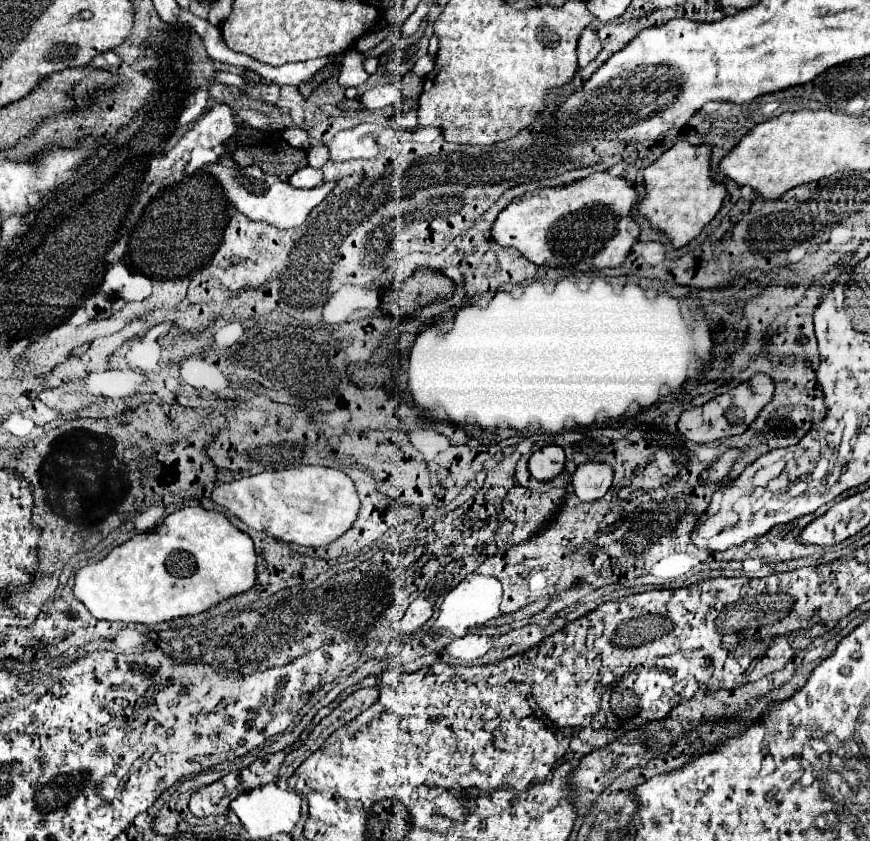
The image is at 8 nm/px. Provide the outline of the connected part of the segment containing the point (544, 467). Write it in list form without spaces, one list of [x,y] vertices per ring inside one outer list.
[[[548,445],[548,447],[532,453],[528,467],[530,467],[530,473],[534,479],[550,481],[564,471],[564,461],[566,461],[564,449],[558,445]]]

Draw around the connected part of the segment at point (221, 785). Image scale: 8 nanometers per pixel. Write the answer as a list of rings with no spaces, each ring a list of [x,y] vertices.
[[[228,773],[216,783],[206,785],[196,793],[192,793],[188,807],[196,817],[224,815],[232,799],[234,799],[234,773]]]

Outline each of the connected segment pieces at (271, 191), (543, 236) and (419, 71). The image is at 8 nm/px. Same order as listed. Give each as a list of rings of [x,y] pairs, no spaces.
[[[212,163],[212,165],[206,165],[204,169],[210,171],[222,183],[226,197],[240,213],[244,213],[252,221],[266,221],[278,229],[292,229],[292,227],[302,225],[306,221],[308,213],[318,203],[322,203],[326,199],[326,195],[336,187],[336,181],[326,181],[312,189],[296,189],[290,183],[280,181],[278,177],[266,175],[258,167],[238,169],[238,167],[226,167],[220,163]]]
[[[594,173],[586,179],[574,181],[562,187],[544,187],[536,193],[528,193],[520,199],[508,203],[506,209],[500,211],[492,225],[492,239],[502,247],[514,247],[534,265],[548,267],[570,267],[574,271],[590,271],[604,267],[618,267],[630,253],[632,245],[638,241],[638,225],[630,219],[630,209],[638,201],[636,191],[622,179],[612,177],[608,173]]]
[[[426,55],[426,57],[418,59],[418,63],[414,65],[414,73],[416,73],[418,77],[426,77],[432,69],[434,69],[434,57],[432,57],[432,55]]]

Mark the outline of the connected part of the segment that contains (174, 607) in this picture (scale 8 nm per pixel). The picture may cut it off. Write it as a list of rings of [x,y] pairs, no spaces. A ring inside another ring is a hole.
[[[184,507],[168,515],[158,527],[136,535],[116,547],[106,559],[86,565],[76,573],[74,595],[96,617],[106,621],[126,621],[156,625],[178,617],[204,613],[218,603],[246,593],[256,583],[256,553],[252,539],[236,529],[222,513],[202,507]]]

